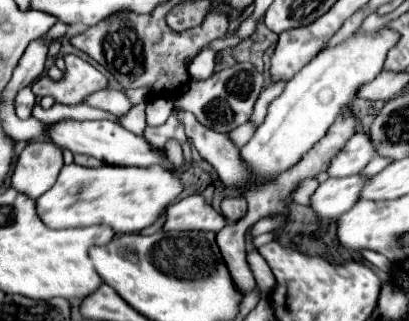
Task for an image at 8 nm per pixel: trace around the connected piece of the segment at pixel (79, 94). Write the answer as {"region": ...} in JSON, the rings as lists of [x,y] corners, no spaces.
{"region":[[[65,54],[65,70],[59,80],[45,76],[39,76],[33,84],[31,90],[35,96],[53,96],[55,102],[65,104],[65,106],[79,106],[85,102],[85,98],[97,90],[109,88],[107,78],[95,70],[89,62],[81,60],[75,54]]]}

